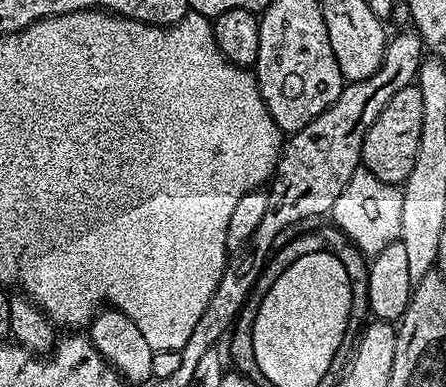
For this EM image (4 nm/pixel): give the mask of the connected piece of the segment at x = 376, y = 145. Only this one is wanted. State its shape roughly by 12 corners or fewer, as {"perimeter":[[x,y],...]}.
{"perimeter":[[400,88],[364,136],[361,165],[405,183],[416,164],[424,100]]}

